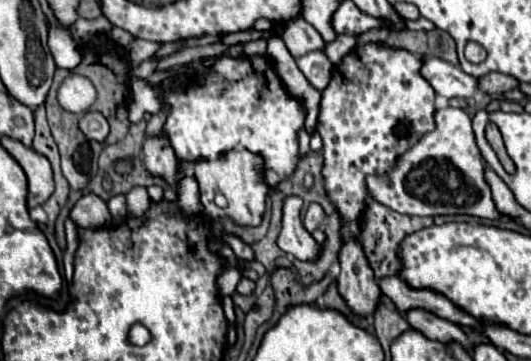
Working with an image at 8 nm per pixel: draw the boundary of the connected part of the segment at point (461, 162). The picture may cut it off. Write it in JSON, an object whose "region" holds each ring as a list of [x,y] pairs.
{"region":[[[443,108],[435,114],[435,130],[425,134],[385,176],[369,176],[367,188],[373,200],[401,214],[437,216],[437,214],[469,214],[495,222],[511,222],[493,206],[493,194],[485,182],[485,160],[471,130],[471,118],[461,108]]]}

